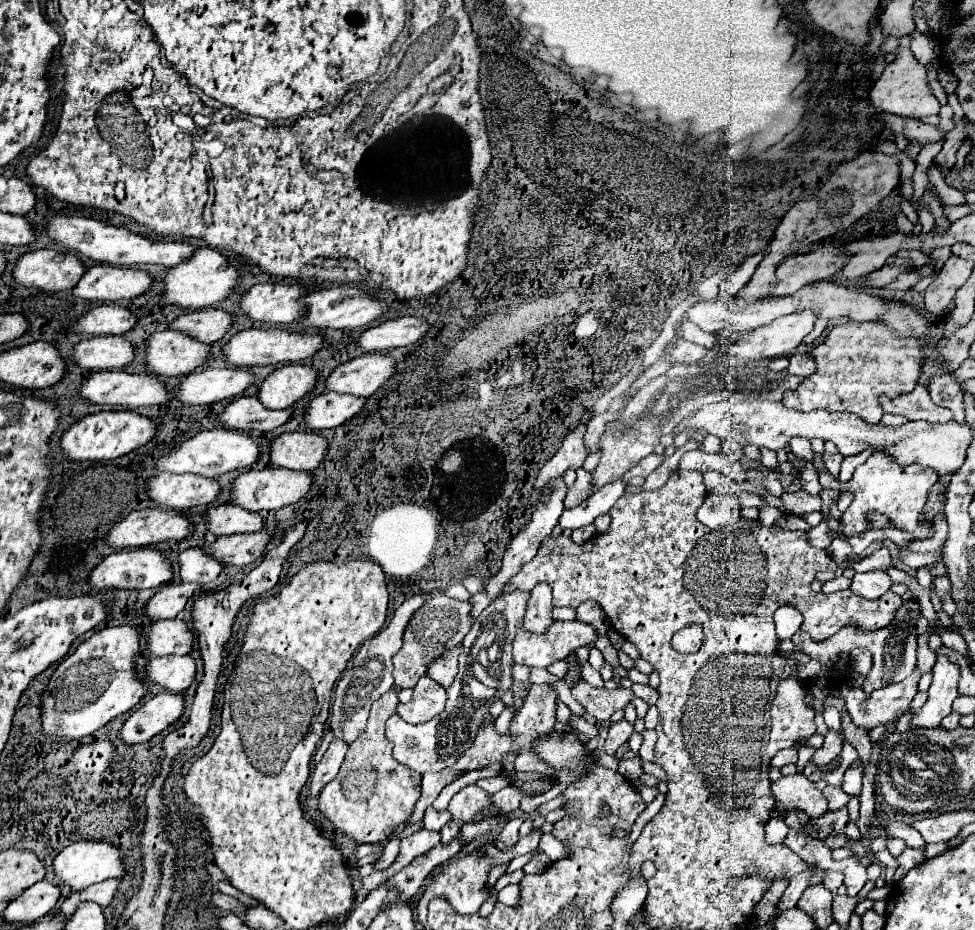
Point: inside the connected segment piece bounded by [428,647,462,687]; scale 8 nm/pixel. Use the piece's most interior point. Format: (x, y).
(443, 670)

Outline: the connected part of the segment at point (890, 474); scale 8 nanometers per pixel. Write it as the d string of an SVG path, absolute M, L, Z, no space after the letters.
M874 453L870 455L870 459L862 465L856 467L854 477L848 483L836 483L830 477L828 479L820 479L820 483L832 485L832 489L840 489L840 491L852 491L854 493L854 501L850 503L850 507L846 509L846 513L842 515L842 527L846 537L852 537L854 533L862 533L868 527L866 521L866 513L868 511L880 511L884 515L890 517L890 521L898 527L904 529L908 533L912 533L916 539L926 539L928 531L932 529L932 525L928 523L920 523L918 515L922 513L924 505L926 505L926 497L928 491L932 489L932 485L938 481L938 475L922 465L908 465L902 467L896 461L892 461L888 455L884 453Z

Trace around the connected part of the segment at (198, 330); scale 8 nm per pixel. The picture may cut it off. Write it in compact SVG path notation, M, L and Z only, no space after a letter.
M200 309L188 315L180 315L172 327L180 329L184 333L190 333L194 339L202 341L202 343L216 343L220 341L228 329L234 325L234 317L228 311L222 309Z

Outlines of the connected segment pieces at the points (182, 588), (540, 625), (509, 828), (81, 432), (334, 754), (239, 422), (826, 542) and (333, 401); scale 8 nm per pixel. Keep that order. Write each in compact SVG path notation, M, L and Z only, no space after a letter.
M168 583L162 587L160 593L156 593L144 613L150 615L152 619L174 619L188 603L188 599L192 595L196 595L198 591L202 591L202 585L192 585L192 583Z
M538 583L536 589L532 589L532 597L528 601L528 611L524 617L524 629L530 633L546 633L550 625L554 623L552 619L552 589L546 583Z
M512 819L512 821L508 821L508 825L502 829L502 833L500 833L498 841L496 841L496 845L498 845L500 849L510 851L510 849L518 843L518 839L520 839L518 829L520 829L522 821L524 821L524 819Z
M102 411L94 415L86 415L76 421L64 435L62 435L62 451L70 461L104 461L124 457L146 443L150 443L158 435L160 425L144 415L132 411Z
M338 739L332 741L330 749L326 751L326 755L322 757L322 761L314 767L314 771L310 775L308 787L310 787L310 795L312 797L318 797L320 795L320 789L324 789L324 785L328 781L332 781L332 777L336 777L340 765L344 761L346 749L348 749L348 745L344 741L338 741Z
M240 397L236 401L232 401L222 413L220 413L220 421L228 427L228 429L236 429L236 431L272 431L282 427L286 421L290 421L294 415L292 409L282 409L282 411L274 411L268 409L260 403L260 399L256 397Z
M822 521L818 527L812 527L806 531L806 539L812 547L818 547L818 549L828 549L830 547L830 537L828 537L828 525L826 521Z
M324 393L310 401L306 423L310 429L334 429L340 427L354 417L358 417L364 409L366 399L356 395L340 395L340 393Z

